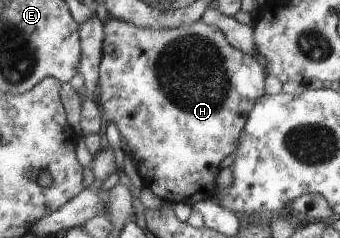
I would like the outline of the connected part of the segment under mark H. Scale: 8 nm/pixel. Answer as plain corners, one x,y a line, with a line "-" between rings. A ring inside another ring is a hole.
109,18
102,24
102,57
98,66
99,76
97,81
98,95
94,97
96,104
101,106
106,122
112,122
117,130
121,142
131,151
131,159
136,167
136,174
142,180
144,187
152,191
162,201
169,203
185,203
188,207
193,202
211,199
214,194
215,178
220,168
218,164
225,156
233,153
238,146
238,136
246,123
248,112
252,106
264,95
265,72
261,64
255,60
253,55
243,54
228,44
222,32
217,28
204,25
197,21
193,24
182,24
176,28
143,28
134,26
130,22
122,22
116,18

